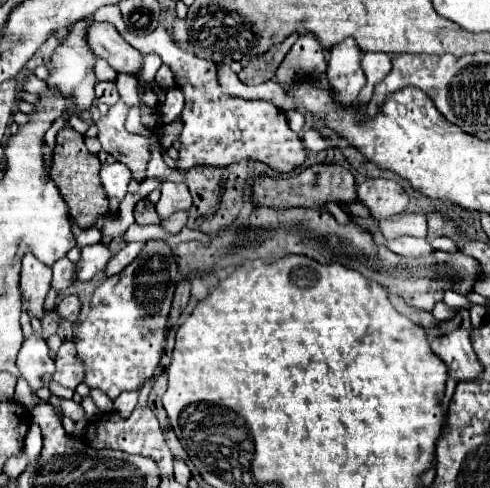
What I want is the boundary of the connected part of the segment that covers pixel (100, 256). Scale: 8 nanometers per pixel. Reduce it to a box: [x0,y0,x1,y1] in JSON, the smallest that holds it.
[76,242,112,280]

